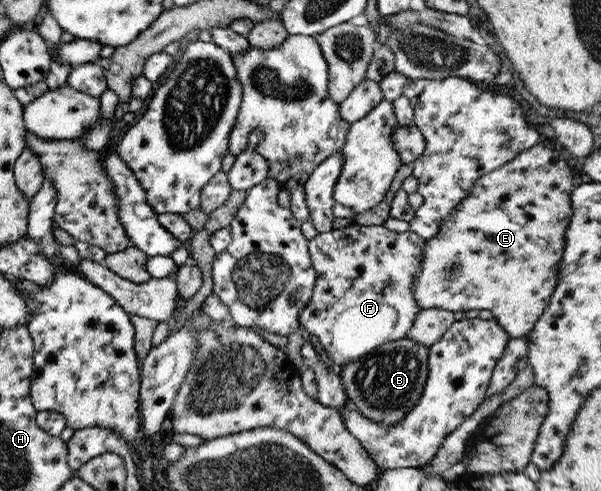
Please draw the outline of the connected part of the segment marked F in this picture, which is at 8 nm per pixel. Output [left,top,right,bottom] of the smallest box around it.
[301,223,426,370]

